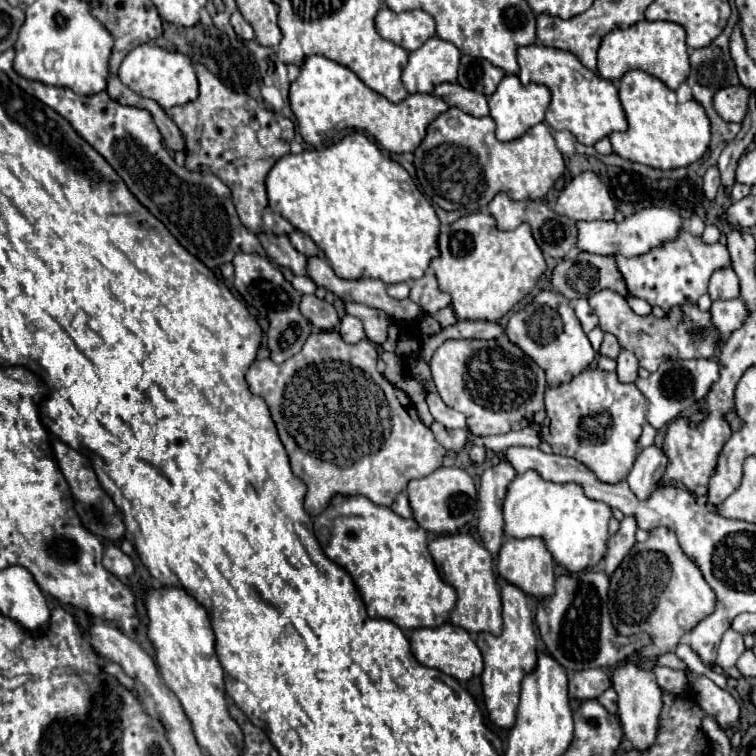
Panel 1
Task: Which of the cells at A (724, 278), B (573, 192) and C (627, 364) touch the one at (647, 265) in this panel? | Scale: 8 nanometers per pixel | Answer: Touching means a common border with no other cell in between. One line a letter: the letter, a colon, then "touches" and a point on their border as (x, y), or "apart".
A: touches (713, 274)
B: apart
C: apart

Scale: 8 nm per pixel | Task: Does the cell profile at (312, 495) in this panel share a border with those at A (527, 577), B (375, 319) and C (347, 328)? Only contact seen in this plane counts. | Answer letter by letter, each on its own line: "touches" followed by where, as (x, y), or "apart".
A: apart
B: touches (371, 341)
C: touches (347, 341)

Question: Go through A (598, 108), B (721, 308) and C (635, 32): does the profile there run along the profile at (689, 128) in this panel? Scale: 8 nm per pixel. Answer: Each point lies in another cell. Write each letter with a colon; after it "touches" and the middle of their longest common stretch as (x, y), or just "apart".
A: touches (623, 110)
B: apart
C: touches (650, 75)

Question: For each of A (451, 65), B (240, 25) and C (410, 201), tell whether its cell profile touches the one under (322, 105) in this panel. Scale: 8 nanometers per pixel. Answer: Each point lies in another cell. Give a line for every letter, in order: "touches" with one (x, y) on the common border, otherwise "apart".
A: touches (420, 93)
B: apart
C: touches (373, 140)

